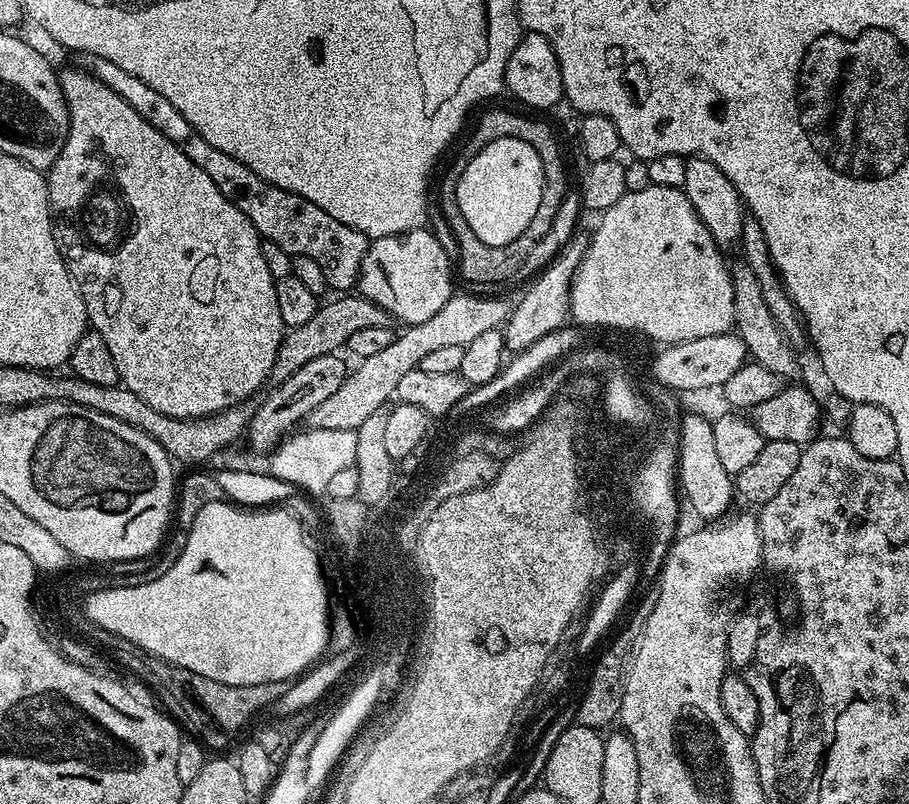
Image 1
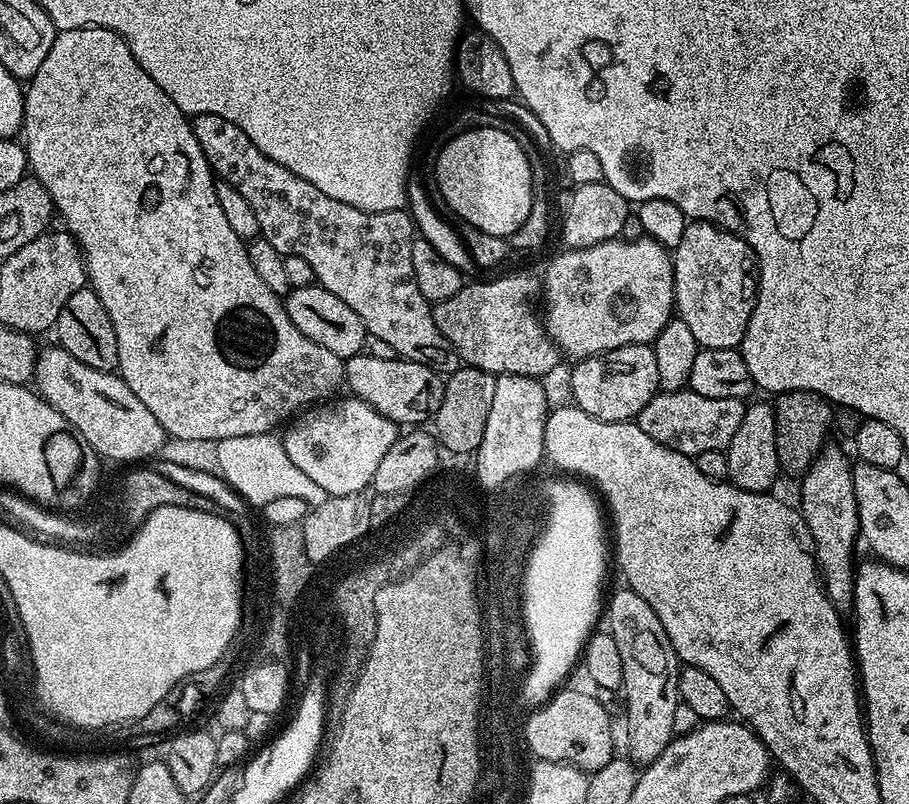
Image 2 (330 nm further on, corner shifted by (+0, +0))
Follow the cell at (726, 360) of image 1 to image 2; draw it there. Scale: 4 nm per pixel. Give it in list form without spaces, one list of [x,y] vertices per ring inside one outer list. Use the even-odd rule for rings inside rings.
[[[652,344],[622,346],[618,350],[610,350],[600,356],[585,356],[573,364],[576,364],[572,368],[572,396],[576,399],[573,400],[575,407],[602,422],[622,424],[635,421],[640,415],[642,406],[646,406],[646,402],[650,402],[650,398],[654,398],[660,388],[658,358],[654,358]]]

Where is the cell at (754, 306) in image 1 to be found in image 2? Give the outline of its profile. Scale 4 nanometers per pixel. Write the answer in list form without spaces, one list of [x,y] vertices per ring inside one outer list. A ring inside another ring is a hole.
[[[832,446],[825,447],[823,452],[820,452],[816,456],[816,460],[808,467],[808,471],[804,473],[802,479],[799,481],[800,484],[800,504],[798,503],[798,511],[801,516],[804,517],[806,526],[810,530],[812,535],[812,541],[816,547],[816,563],[820,566],[820,574],[824,581],[824,589],[826,594],[830,598],[830,602],[836,607],[836,611],[841,614],[851,613],[852,609],[852,599],[854,598],[854,586],[856,585],[856,570],[858,567],[858,560],[855,560],[852,555],[856,552],[856,540],[858,544],[858,537],[860,536],[860,515],[858,514],[858,502],[854,498],[854,478],[852,477],[852,466],[853,461],[848,460],[848,456],[840,448],[832,448]]]

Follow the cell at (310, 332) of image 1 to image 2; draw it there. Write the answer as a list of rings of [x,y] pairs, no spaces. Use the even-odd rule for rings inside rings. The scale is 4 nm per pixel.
[[[500,276],[481,284],[465,283],[454,298],[432,304],[438,330],[454,346],[461,361],[478,370],[500,375],[544,378],[562,361],[562,353],[548,337],[538,309],[542,304],[542,284],[532,276]]]

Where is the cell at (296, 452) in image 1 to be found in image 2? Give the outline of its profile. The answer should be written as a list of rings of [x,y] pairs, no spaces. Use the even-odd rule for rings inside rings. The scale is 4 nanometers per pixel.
[[[263,432],[246,438],[226,438],[217,441],[215,448],[217,448],[216,458],[220,466],[219,475],[249,505],[262,506],[266,502],[274,502],[274,498],[302,498],[302,502],[317,506],[326,499],[322,486],[318,486],[310,477],[302,474],[302,470],[298,470],[294,462],[290,462],[290,454],[286,454],[283,439],[279,435]]]

